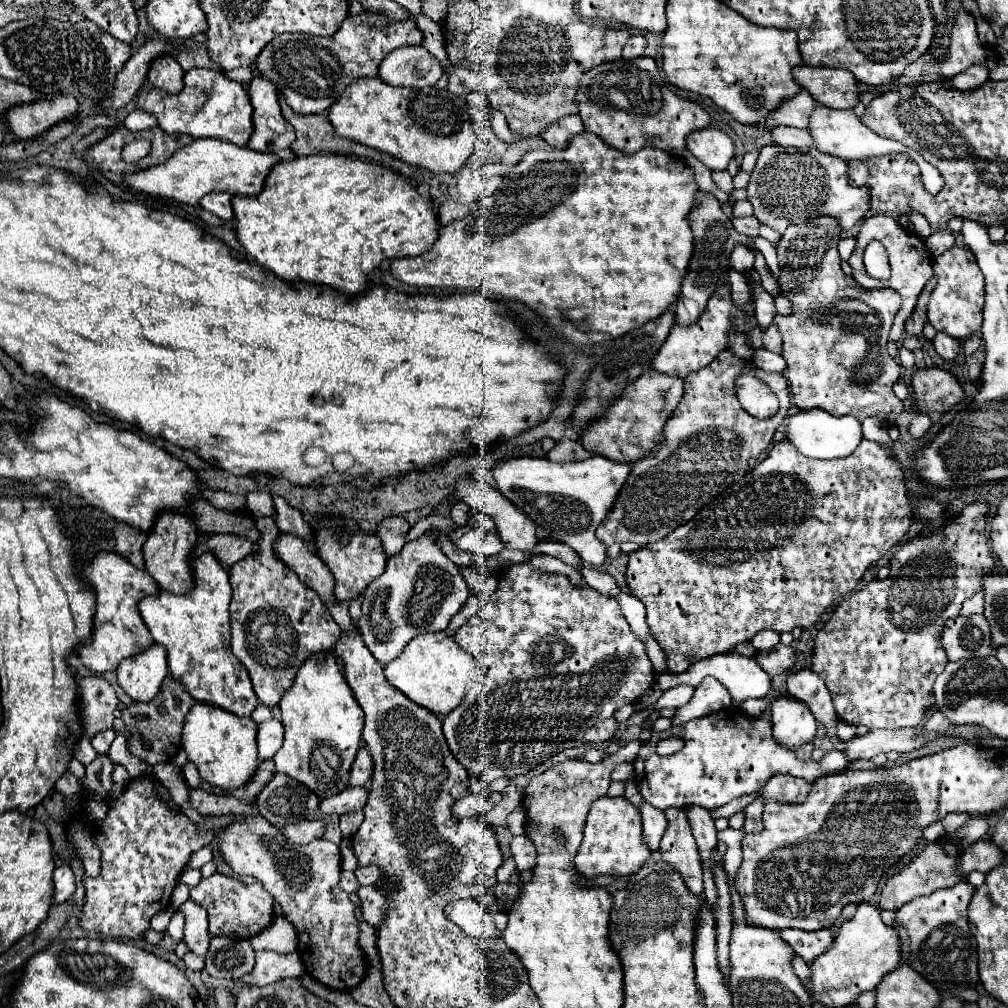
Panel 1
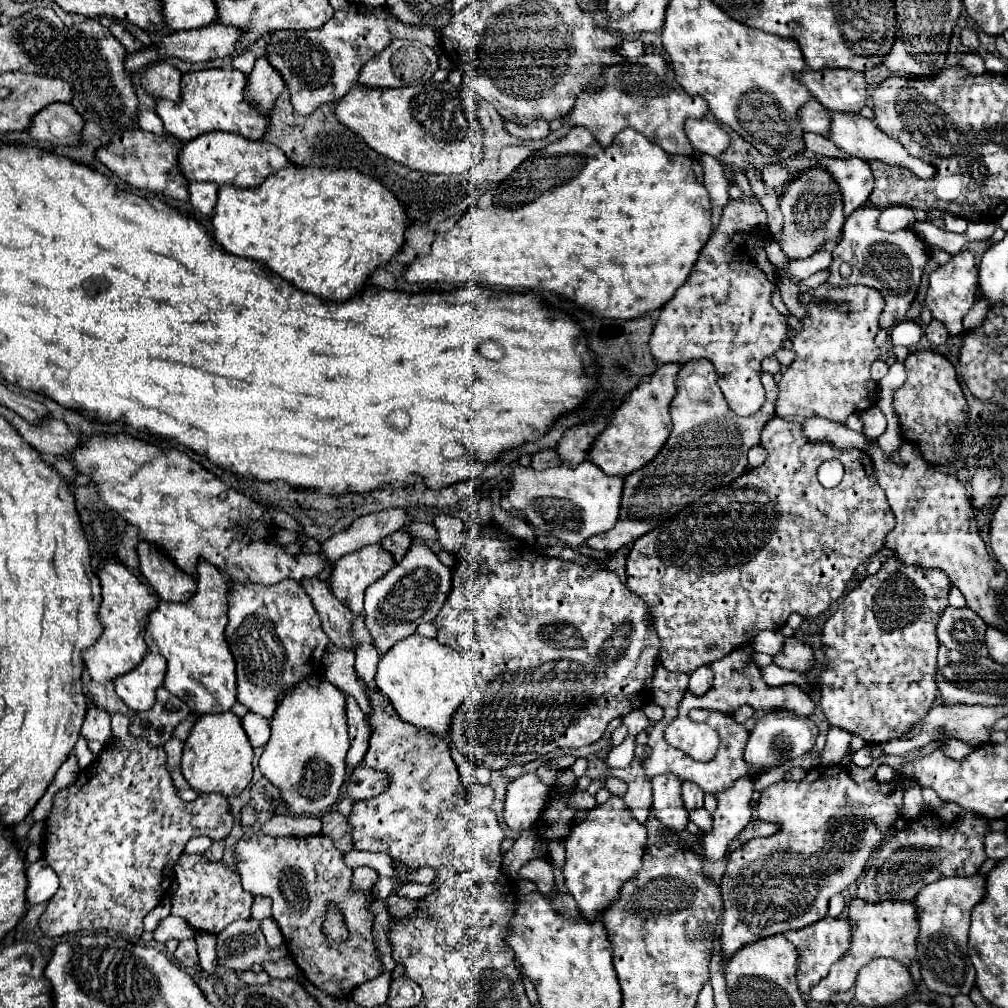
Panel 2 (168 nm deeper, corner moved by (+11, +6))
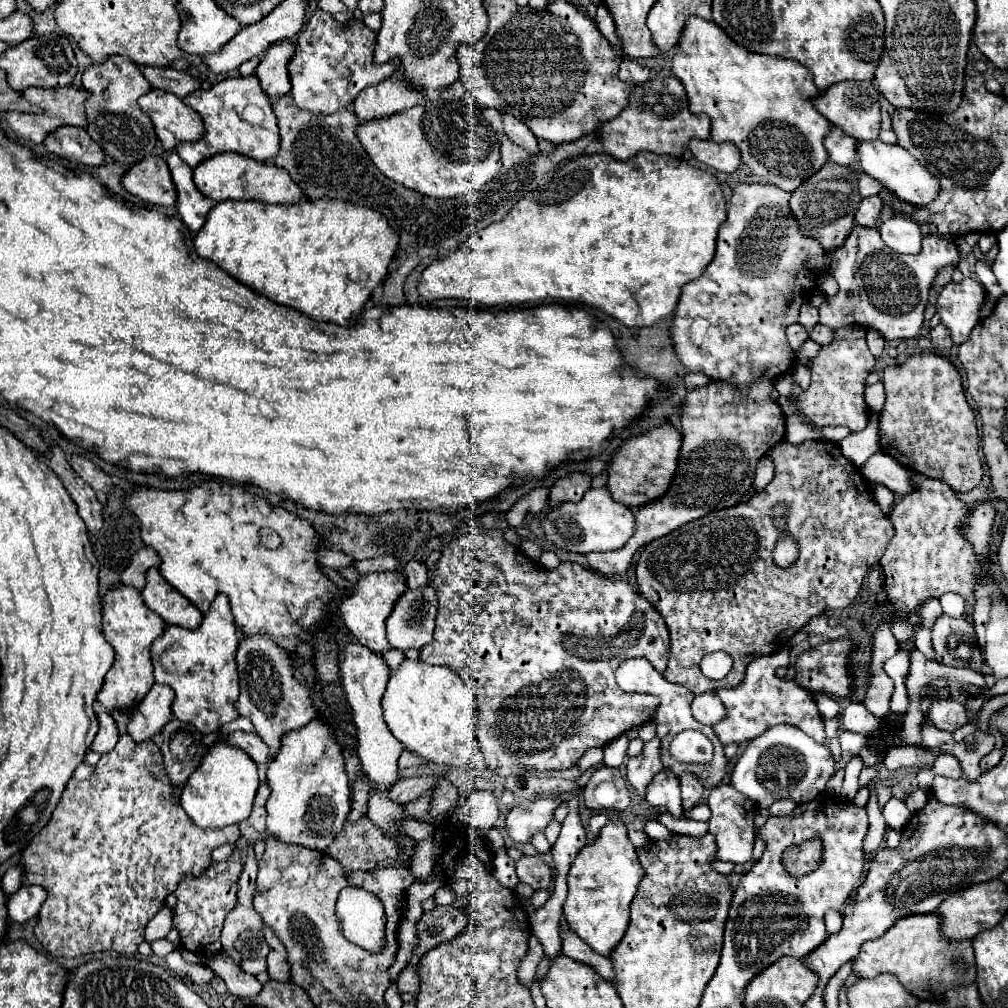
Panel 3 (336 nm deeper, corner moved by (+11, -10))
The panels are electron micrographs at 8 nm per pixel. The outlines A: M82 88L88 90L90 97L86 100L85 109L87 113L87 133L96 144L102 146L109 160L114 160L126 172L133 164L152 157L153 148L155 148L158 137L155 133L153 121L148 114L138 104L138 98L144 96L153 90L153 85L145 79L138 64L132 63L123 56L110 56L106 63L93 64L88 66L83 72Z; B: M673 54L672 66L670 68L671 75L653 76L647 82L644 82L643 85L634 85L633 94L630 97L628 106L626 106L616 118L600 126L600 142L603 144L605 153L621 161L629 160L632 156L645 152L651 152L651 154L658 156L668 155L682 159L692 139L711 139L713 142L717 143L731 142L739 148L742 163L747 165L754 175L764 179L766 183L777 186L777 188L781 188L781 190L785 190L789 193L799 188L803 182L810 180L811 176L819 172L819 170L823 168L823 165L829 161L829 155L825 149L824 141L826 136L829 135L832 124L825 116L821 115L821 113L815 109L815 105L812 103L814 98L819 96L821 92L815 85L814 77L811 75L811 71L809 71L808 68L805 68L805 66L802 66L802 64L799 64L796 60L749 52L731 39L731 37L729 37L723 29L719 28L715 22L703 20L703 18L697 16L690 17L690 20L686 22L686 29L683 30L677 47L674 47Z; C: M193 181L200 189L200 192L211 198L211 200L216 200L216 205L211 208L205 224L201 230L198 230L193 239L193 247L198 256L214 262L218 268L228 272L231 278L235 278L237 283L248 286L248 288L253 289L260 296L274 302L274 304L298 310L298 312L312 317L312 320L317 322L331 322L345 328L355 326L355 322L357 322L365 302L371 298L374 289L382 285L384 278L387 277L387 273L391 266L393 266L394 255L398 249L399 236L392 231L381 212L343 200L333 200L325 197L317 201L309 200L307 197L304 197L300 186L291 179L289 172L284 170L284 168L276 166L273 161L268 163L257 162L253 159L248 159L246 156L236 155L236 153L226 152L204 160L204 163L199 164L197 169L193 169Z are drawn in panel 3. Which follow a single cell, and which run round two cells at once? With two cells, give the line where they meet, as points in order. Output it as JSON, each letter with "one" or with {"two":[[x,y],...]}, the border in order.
{"A":"one","B":{"two":[[671,74],[684,87],[688,109],[693,113],[701,112],[707,116],[710,138]]},"C":{"two":[[303,196],[294,203],[271,204],[255,200],[230,199],[221,200],[216,203]]}}

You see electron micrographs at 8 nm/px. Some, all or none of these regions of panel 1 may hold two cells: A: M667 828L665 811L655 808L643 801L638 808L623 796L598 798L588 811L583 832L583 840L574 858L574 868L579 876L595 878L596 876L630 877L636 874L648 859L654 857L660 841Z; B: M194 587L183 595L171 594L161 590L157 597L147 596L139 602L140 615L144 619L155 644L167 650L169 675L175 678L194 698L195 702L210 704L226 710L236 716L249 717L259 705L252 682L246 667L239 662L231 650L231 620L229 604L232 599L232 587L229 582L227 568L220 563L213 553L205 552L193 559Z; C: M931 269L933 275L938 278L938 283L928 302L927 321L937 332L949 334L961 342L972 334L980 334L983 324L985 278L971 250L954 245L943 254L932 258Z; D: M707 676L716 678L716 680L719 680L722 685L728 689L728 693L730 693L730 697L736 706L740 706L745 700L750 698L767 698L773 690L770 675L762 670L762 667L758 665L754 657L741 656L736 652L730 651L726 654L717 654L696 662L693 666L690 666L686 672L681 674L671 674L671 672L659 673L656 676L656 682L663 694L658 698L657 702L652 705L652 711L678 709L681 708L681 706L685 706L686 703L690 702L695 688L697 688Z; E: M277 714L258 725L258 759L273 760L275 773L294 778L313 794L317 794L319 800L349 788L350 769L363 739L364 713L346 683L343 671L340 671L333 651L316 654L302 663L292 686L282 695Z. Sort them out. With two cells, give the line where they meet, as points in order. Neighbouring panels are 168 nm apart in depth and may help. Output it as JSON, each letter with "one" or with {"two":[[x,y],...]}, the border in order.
{"A":{"two":[[638,808],[642,826],[642,841],[655,854]]},"B":"one","C":"one","D":{"two":[[694,688],[691,685],[681,683],[662,692]]},"E":{"two":[[279,715],[284,731],[283,740],[281,746],[271,759]]}}

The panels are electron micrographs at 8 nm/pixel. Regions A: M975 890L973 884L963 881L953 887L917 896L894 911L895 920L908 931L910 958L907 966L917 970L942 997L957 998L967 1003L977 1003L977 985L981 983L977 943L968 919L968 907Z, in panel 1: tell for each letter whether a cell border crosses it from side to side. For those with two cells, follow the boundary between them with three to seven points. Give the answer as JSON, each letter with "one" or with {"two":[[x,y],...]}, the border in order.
{"A":"one"}

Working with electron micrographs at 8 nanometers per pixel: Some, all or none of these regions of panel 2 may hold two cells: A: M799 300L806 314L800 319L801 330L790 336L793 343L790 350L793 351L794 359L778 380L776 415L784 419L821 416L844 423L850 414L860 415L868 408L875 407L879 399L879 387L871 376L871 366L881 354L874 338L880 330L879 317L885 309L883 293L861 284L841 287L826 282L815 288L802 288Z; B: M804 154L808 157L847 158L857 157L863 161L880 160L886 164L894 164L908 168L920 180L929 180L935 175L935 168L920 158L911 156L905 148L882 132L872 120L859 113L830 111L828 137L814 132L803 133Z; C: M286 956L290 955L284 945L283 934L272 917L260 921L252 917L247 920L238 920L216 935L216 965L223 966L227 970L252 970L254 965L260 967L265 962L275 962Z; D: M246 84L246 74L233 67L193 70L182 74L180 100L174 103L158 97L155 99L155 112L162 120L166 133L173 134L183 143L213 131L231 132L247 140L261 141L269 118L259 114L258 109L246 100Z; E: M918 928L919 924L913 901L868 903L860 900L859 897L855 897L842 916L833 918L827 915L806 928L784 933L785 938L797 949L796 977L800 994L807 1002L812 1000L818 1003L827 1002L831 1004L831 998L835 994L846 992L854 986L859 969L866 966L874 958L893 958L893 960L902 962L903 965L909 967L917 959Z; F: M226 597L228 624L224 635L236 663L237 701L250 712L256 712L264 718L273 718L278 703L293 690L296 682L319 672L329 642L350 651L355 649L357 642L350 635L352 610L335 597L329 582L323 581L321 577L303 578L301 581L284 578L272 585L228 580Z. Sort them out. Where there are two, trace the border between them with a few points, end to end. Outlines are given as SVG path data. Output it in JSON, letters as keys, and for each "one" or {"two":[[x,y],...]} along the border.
{"A":"one","B":{"two":[[828,137],[837,147],[847,156]]},"C":{"two":[[260,921],[259,927],[265,941],[270,946],[283,945]]},"D":"one","E":{"two":[[845,914],[850,935],[847,948],[830,966],[827,973],[808,992],[811,999]]},"F":{"two":[[300,581],[300,585],[320,619],[320,627],[330,641]]}}

